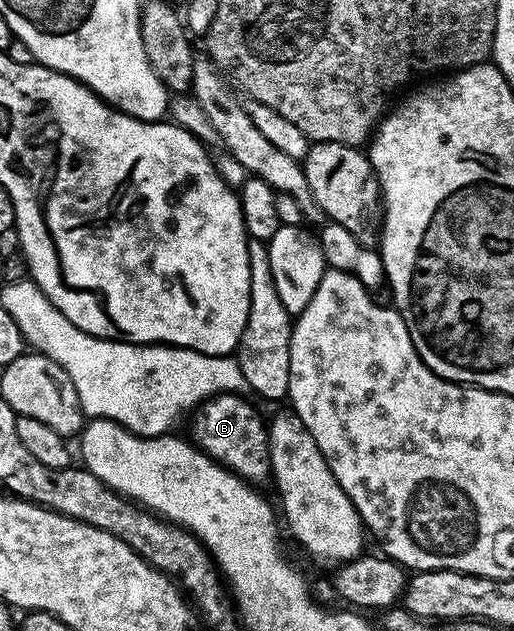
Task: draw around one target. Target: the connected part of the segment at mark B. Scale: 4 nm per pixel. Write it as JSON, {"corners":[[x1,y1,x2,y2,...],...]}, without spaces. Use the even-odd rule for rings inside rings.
{"corners":[[220,393,202,402,197,412,189,418,189,436,193,444,213,461,225,469,231,469,244,481,259,483,271,476,268,425,264,419,262,422,257,407,244,398,236,393]]}

